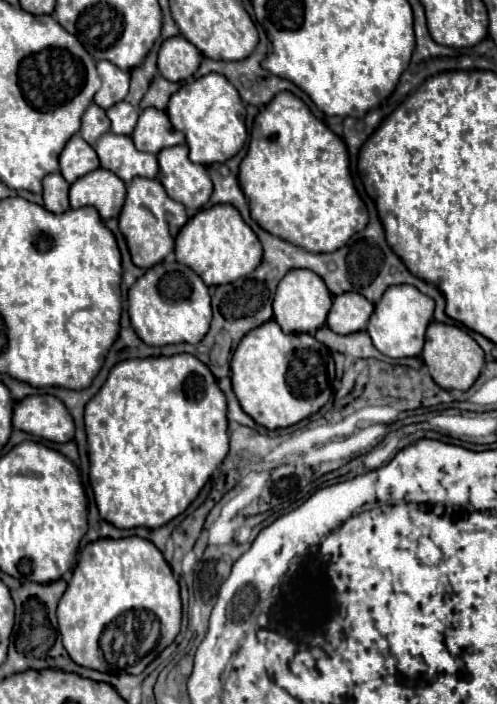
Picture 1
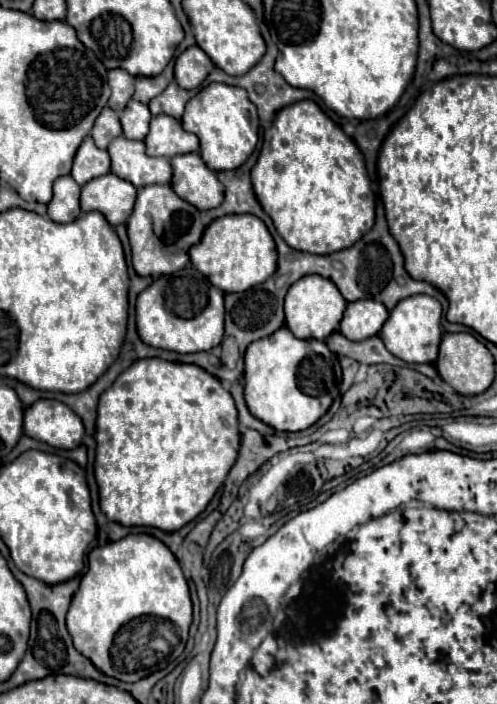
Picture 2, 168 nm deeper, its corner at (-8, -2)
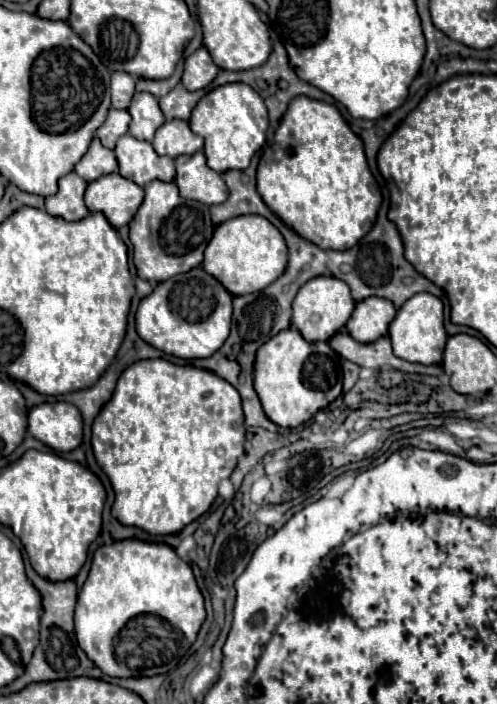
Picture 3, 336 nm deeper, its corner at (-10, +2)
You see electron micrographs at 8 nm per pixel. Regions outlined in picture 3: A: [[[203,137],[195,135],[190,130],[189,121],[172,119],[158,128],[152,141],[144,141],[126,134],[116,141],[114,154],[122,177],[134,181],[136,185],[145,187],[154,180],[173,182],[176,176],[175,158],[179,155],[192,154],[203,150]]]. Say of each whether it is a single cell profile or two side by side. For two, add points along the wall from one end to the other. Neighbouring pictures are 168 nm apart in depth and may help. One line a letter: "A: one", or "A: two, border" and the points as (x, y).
A: two, border (151, 141), (153, 148), (157, 152), (174, 158)

